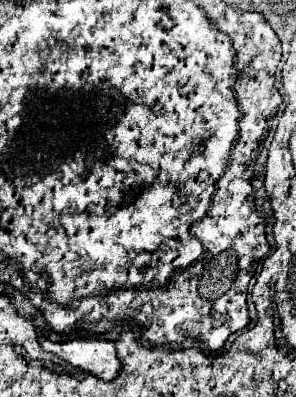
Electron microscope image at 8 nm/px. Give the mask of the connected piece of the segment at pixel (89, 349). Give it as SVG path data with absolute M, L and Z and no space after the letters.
M39 337L39 343L45 351L49 353L55 353L59 359L87 371L87 373L93 373L95 377L103 379L103 381L111 381L119 375L121 371L121 361L117 359L117 351L115 351L115 345L113 341L107 341L107 339L71 339L71 341L63 341L63 343L53 343L49 341L47 337Z

